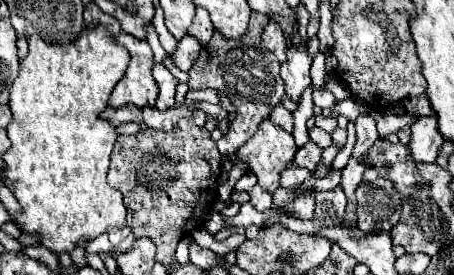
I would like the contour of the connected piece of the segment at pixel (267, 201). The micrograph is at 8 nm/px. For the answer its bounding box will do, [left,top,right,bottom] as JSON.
[250,184,274,210]

